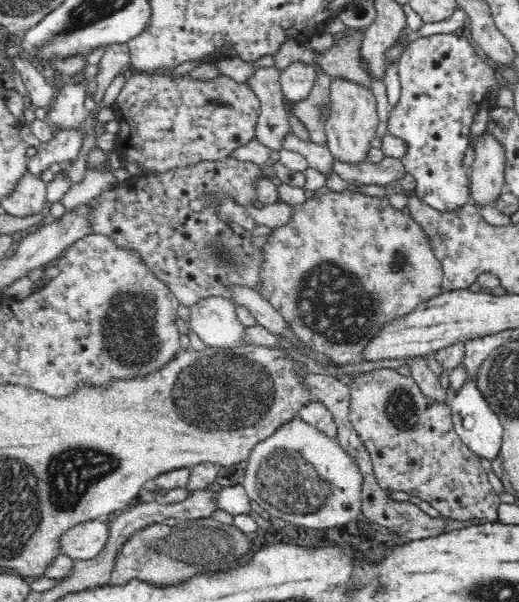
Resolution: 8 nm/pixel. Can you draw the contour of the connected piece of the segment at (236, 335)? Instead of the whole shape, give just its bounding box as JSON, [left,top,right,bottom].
[187,296,251,348]

